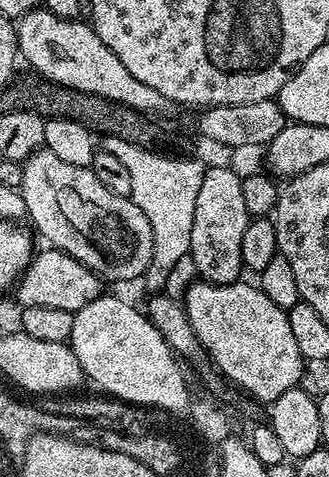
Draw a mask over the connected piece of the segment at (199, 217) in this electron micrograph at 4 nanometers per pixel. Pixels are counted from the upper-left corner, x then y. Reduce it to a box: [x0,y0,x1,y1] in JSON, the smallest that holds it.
[189,167,249,283]

